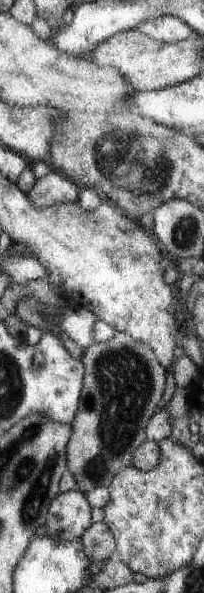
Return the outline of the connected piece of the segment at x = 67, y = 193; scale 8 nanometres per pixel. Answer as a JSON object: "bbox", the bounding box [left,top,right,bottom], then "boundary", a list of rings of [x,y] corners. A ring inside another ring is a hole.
{"bbox":[24,171,80,208],"boundary":[[[49,171],[44,177],[36,179],[31,190],[24,195],[35,208],[41,208],[58,202],[73,202],[76,200],[79,189],[80,186],[59,172]]]}

